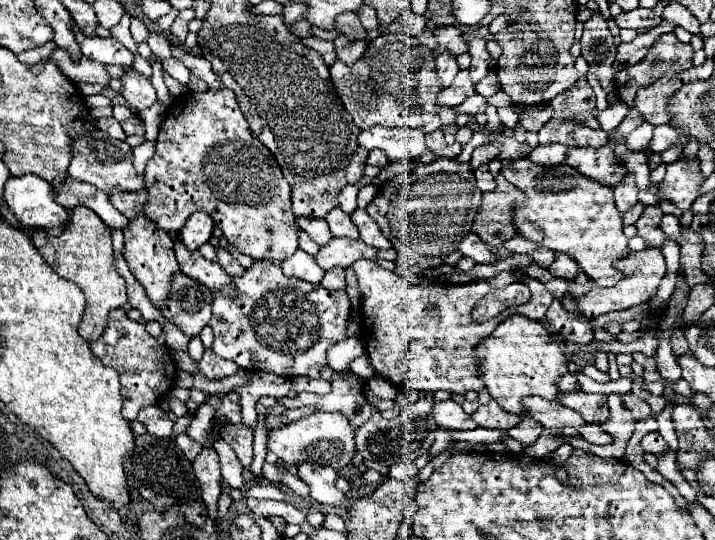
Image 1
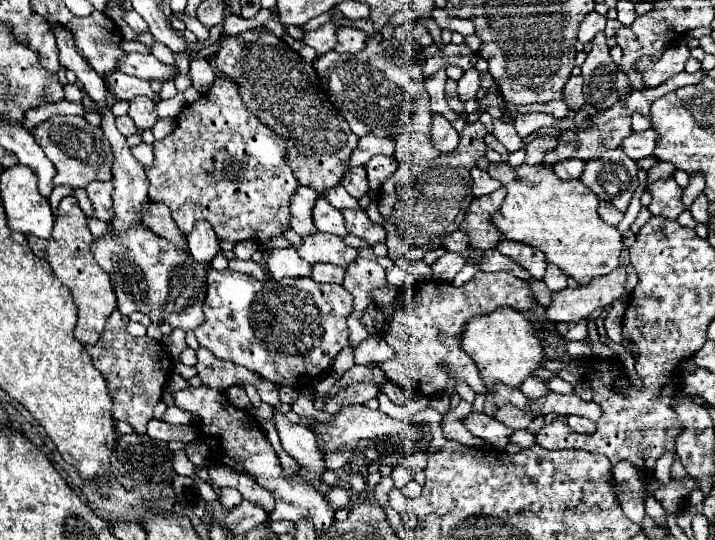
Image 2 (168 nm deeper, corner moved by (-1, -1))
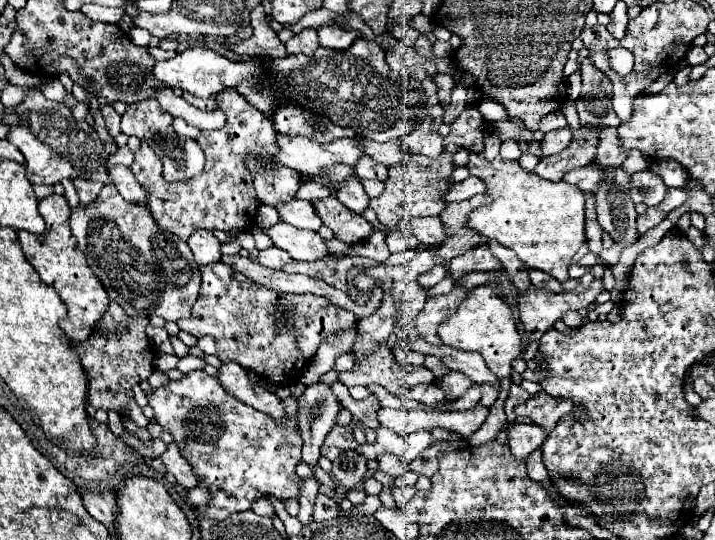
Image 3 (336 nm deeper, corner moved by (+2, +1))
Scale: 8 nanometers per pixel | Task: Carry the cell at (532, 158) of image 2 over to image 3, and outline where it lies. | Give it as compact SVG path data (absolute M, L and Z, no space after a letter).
M566 126L566 128L558 128L558 130L552 130L552 132L546 132L544 140L540 142L540 146L542 146L544 156L548 156L548 154L556 154L562 148L566 148L570 140L572 140L572 130Z

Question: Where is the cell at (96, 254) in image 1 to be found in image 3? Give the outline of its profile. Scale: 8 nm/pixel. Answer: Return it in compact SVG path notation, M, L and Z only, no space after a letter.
M50 194L38 202L38 212L46 222L46 232L40 236L30 232L18 232L22 252L26 260L34 266L34 270L40 274L42 282L52 286L62 298L62 302L66 304L68 316L60 320L60 328L64 330L64 334L72 342L82 342L90 336L100 316L104 316L104 312L108 310L108 294L104 292L100 280L96 280L94 272L88 268L80 248L76 248L76 236L72 236L68 228L70 206L66 198L58 194Z

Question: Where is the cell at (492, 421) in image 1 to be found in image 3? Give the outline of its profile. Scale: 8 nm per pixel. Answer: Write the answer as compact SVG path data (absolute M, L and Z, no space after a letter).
M544 390L530 396L528 402L516 406L516 416L518 418L528 418L534 424L542 426L546 434L552 432L552 428L556 426L556 422L570 412L572 404L568 404L568 400L552 400Z

